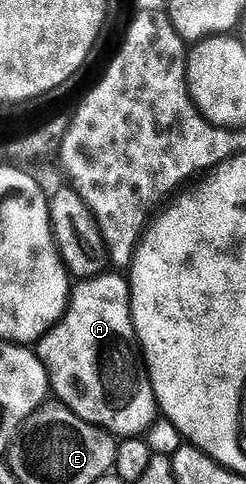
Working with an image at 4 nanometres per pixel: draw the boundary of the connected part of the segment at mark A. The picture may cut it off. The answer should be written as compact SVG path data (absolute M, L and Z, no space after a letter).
M103 272L97 274L94 278L79 281L77 285L71 289L70 302L66 306L66 313L63 314L62 319L58 321L51 330L38 339L36 343L36 353L50 377L50 389L53 397L57 399L61 405L67 406L76 416L80 416L80 420L84 420L93 426L98 426L101 430L107 430L110 434L125 440L145 435L147 433L145 430L148 429L157 418L160 418L160 411L158 409L158 401L154 395L154 389L150 383L150 374L146 370L146 359L142 357L142 347L138 345L138 333L134 330L134 321L132 320L132 312L130 311L130 283L123 275L121 278L118 274L121 273Z

